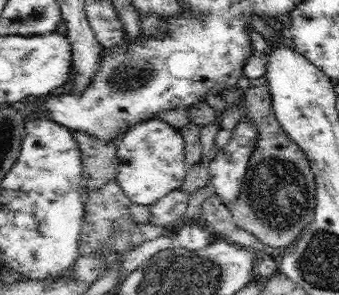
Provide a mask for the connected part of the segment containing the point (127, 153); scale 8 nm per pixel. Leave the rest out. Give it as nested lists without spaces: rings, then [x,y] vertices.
[[[161,118],[133,125],[118,144],[116,179],[125,195],[135,204],[152,205],[173,190],[182,189],[186,175],[185,141],[181,131]]]

